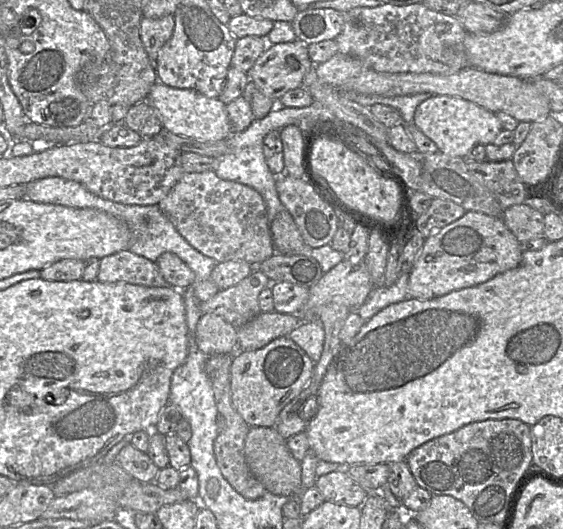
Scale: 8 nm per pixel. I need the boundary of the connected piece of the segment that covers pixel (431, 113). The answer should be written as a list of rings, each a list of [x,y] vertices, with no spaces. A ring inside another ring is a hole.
[[[432,95],[418,105],[413,124],[430,138],[441,153],[466,158],[477,145],[493,144],[503,130],[497,115],[474,102],[449,95]]]

